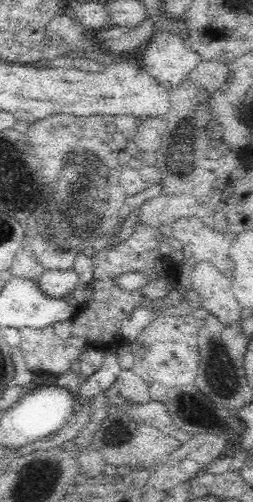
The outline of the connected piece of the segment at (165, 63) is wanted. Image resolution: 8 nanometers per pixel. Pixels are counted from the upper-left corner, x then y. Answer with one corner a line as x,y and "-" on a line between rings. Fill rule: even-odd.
159,26
149,39
143,69
168,91
181,84
186,74
203,61
178,34
162,30

